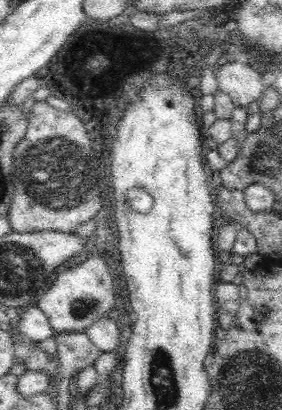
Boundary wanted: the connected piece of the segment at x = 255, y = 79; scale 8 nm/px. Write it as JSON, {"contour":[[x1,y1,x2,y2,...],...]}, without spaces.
{"contour":[[244,61,214,67,218,90,230,96,236,107,248,106,254,100,261,98,265,89,260,72,247,66]]}

